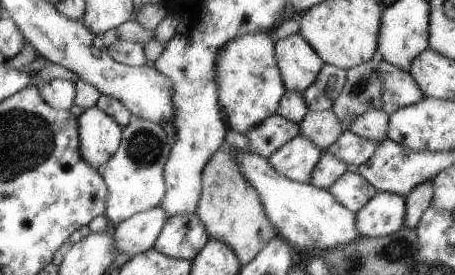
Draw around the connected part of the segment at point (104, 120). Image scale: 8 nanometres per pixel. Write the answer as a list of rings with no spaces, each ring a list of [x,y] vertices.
[[[97,106],[86,109],[78,122],[82,158],[101,170],[120,147],[123,128]]]

